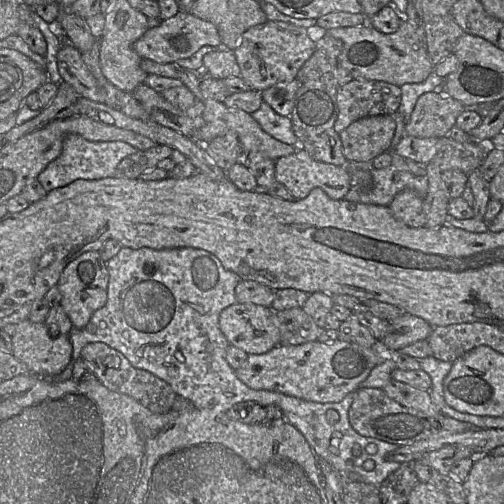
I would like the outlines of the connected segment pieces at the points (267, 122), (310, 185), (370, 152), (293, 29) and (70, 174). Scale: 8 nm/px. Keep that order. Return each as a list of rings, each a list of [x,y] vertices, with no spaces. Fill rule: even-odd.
[[[266,102],[251,114],[264,132],[285,144],[299,147],[290,117],[277,114]]]
[[[302,148],[276,160],[275,177],[295,200],[306,198],[314,188],[322,189],[333,200],[343,200],[351,189],[350,173],[346,167],[316,161]]]
[[[393,115],[368,116],[354,121],[339,133],[345,158],[349,162],[372,162],[380,154],[388,152],[395,129]]]
[[[270,21],[249,28],[234,49],[241,77],[251,90],[263,90],[279,83],[292,81],[302,65],[315,52],[315,36],[304,27],[287,22]]]
[[[69,134],[63,141],[60,155],[51,161],[37,179],[46,190],[66,186],[77,179],[97,180],[114,177],[118,164],[138,149],[124,141],[89,141],[78,134]]]

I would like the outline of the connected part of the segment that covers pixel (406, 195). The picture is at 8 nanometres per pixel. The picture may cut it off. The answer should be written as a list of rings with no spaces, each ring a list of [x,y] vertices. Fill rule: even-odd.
[[[412,189],[399,192],[388,206],[396,220],[412,227],[420,228],[426,225],[426,215],[423,210],[424,197]]]

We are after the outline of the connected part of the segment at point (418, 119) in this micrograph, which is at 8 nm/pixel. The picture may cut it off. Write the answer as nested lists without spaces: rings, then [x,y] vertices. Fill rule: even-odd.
[[[441,90],[421,95],[405,126],[407,136],[417,138],[446,137],[458,116],[466,108]]]

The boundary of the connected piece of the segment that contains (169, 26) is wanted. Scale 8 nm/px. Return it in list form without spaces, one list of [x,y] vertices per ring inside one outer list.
[[[181,10],[175,16],[162,20],[159,26],[148,29],[134,43],[133,48],[142,59],[159,63],[174,63],[179,59],[192,56],[203,46],[222,47],[217,28],[211,22]]]

